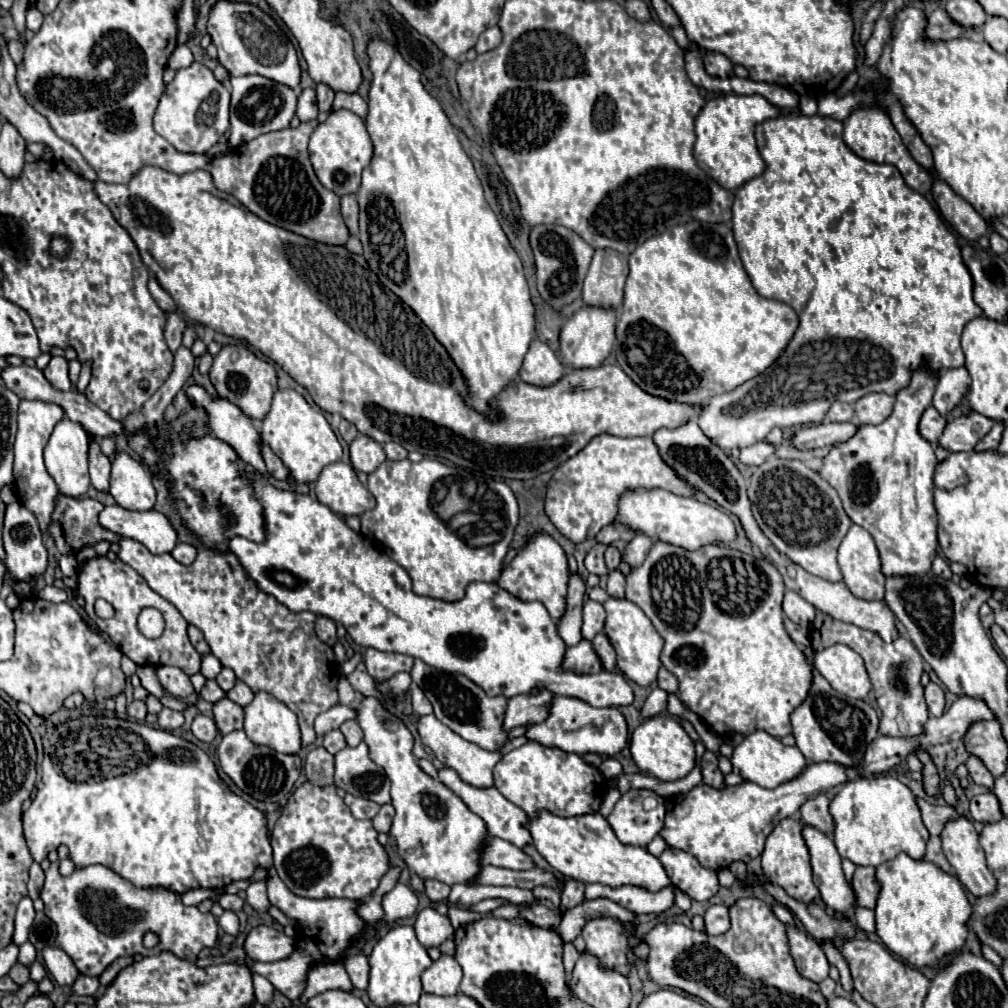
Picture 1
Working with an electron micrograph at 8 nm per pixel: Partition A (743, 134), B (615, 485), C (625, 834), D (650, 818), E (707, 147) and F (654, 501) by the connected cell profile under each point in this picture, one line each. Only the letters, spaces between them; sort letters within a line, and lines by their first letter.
A E
B
C D
F

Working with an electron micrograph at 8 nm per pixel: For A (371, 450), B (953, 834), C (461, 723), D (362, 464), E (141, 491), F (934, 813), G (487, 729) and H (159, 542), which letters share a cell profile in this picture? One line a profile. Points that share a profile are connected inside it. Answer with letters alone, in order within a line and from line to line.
A D
B
C G
E
F
H

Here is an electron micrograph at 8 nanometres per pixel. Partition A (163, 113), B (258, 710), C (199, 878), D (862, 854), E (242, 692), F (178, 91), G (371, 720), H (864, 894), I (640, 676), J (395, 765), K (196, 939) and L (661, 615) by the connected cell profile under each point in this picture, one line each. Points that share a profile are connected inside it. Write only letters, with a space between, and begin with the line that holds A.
A F
B
C
D
E
G J
H
I
K
L

